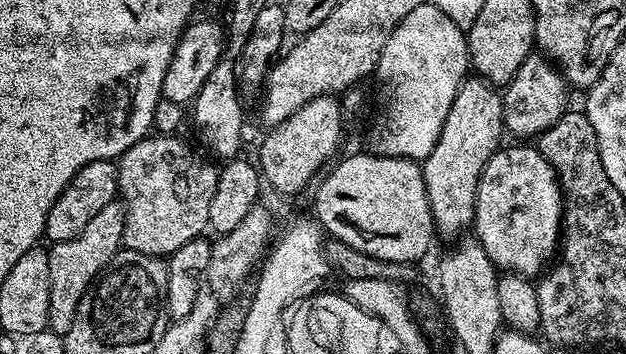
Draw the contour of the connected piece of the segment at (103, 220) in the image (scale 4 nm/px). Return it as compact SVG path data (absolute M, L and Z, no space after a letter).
M114 200L96 211L96 215L76 239L53 242L48 249L48 271L50 284L56 287L50 295L50 319L59 330L65 331L76 317L82 296L98 279L99 273L109 267L118 250L123 248L122 236L126 222L126 206L121 200Z

